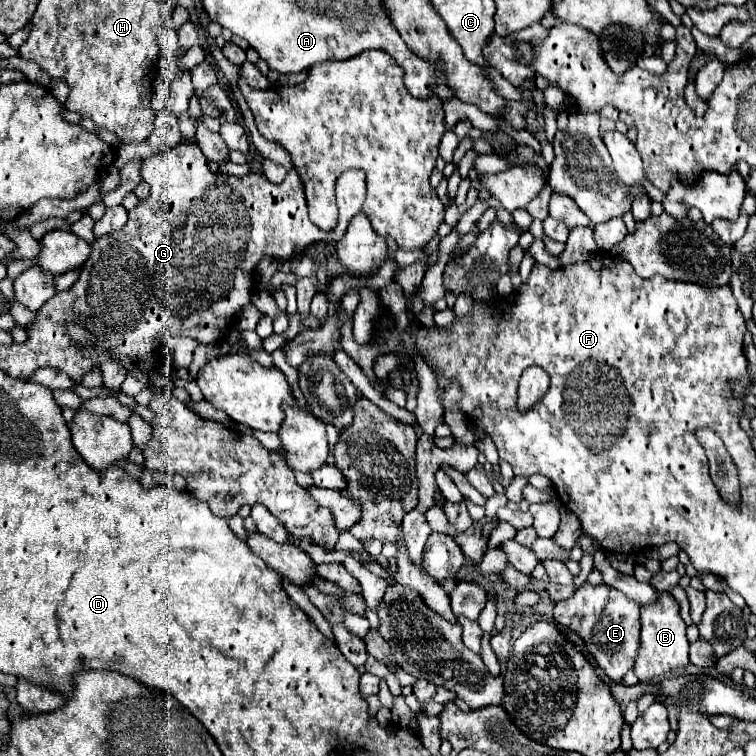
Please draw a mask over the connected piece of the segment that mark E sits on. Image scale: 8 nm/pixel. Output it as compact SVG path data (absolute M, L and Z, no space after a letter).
M584 582L578 592L554 606L554 622L576 632L588 644L588 652L596 658L596 664L604 668L604 672L614 680L620 682L624 674L634 666L638 642L640 642L640 614L638 604L626 600L624 594L618 590L600 584L592 586Z

